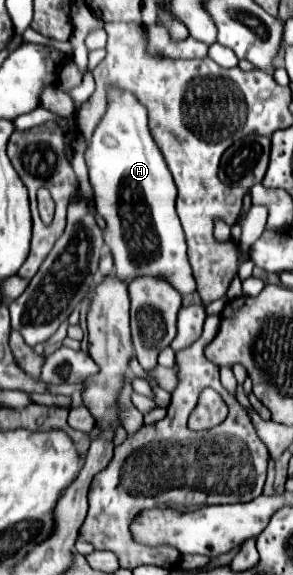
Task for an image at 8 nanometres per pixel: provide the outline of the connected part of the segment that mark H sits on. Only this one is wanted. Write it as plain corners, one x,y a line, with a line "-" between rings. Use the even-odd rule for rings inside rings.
110,91
108,111
96,127
86,163
96,211
106,219
106,245
114,257
114,273
132,281
142,275
166,279
180,295
196,291
186,253
186,237
176,215
176,185
146,123
146,109
128,91

